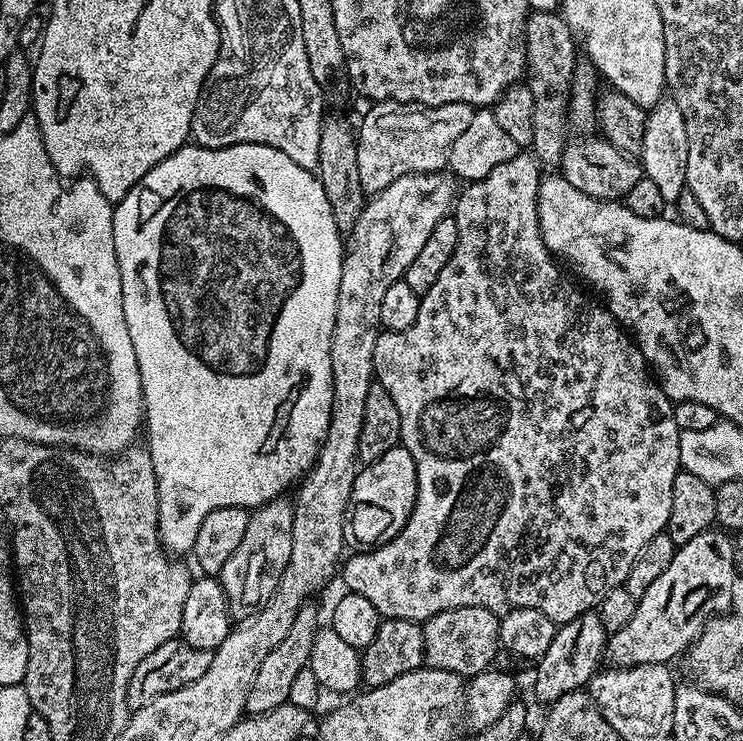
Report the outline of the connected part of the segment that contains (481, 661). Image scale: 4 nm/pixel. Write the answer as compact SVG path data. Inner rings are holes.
M462 606L454 610L446 610L434 614L429 620L423 621L424 630L424 662L427 667L437 668L443 672L453 672L462 678L471 678L479 672L487 672L493 667L492 659L496 651L501 651L500 619L497 613L486 610L482 606Z

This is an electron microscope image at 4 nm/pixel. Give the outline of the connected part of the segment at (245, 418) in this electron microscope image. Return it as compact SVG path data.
M189 142L180 148L170 158L158 162L146 178L142 178L115 205L112 213L114 222L114 254L118 258L118 270L122 274L122 310L126 310L126 330L130 330L130 342L134 342L134 354L138 358L138 370L142 378L142 390L144 391L144 424L148 441L146 447L150 458L154 462L154 474L158 482L158 526L160 527L160 543L164 545L164 551L173 557L180 558L191 553L194 546L194 538L198 538L198 526L202 526L202 518L210 514L215 508L226 506L238 506L255 510L260 508L268 500L274 500L285 495L288 487L304 479L320 453L322 442L326 438L326 430L330 426L330 414L332 413L332 371L330 370L330 346L334 334L334 318L338 310L338 286L342 282L342 262L344 261L345 241L334 222L334 214L330 202L326 200L326 190L322 190L322 182L315 171L298 166L294 158L286 158L282 150L274 150L265 144L235 144L225 148L202 148L195 142Z

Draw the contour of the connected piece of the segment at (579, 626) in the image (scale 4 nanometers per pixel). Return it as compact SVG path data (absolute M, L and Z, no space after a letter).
M596 610L578 614L578 618L557 627L550 646L534 664L536 696L541 700L541 705L553 704L555 700L562 698L562 694L583 689L591 681L605 659L609 635L603 626L599 611Z

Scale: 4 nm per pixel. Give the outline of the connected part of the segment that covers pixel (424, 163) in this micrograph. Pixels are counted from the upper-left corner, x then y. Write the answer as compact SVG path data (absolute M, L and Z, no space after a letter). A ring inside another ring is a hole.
M381 100L373 103L372 108L358 124L356 145L358 146L358 179L362 182L362 190L366 194L375 194L386 190L390 182L398 182L406 174L415 172L438 172L448 168L450 146L470 126L473 105L462 102L450 102L442 106L425 108L422 104L403 104L397 100Z

